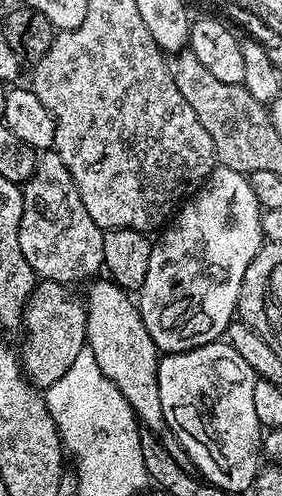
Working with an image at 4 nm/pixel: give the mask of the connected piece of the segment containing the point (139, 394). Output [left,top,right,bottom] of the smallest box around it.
[85,279,198,475]

